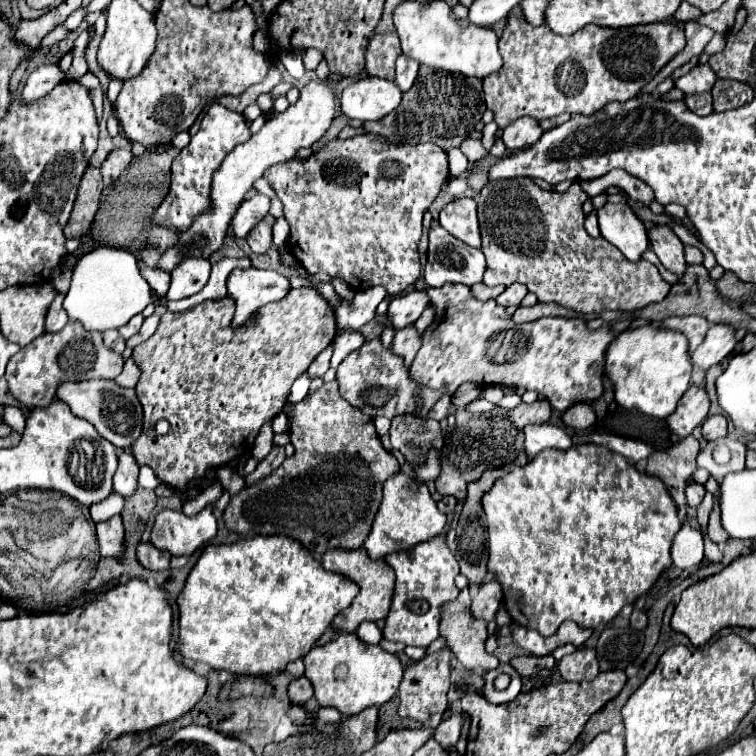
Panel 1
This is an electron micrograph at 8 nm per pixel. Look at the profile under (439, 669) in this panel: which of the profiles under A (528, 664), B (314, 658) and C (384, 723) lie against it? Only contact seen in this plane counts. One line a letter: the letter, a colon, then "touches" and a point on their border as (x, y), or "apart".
A: apart
B: touches (400, 682)
C: touches (403, 717)

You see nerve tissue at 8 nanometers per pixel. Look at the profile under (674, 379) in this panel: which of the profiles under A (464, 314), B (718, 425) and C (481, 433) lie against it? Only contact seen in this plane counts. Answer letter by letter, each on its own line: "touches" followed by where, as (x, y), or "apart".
A: touches (604, 353)
B: apart
C: apart

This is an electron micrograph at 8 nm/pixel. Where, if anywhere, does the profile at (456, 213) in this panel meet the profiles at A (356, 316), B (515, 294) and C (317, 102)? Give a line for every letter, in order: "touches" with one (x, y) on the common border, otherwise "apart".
A: apart
B: apart
C: apart

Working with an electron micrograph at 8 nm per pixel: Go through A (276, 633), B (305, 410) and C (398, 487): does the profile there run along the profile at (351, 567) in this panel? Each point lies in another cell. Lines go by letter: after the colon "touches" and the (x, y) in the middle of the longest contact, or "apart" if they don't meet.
A: touches (346, 577)
B: touches (342, 549)
C: touches (370, 556)

